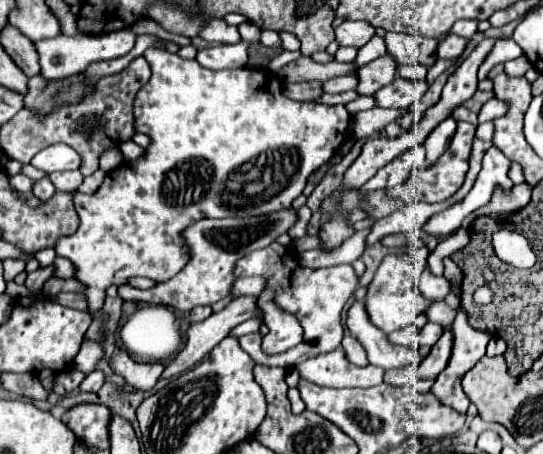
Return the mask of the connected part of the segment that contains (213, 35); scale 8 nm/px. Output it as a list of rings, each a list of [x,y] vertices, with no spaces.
[[[210,19],[208,25],[200,31],[202,39],[214,41],[214,43],[240,43],[242,37],[238,33],[238,27],[228,25],[224,19]]]

